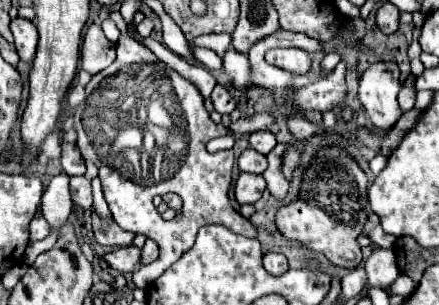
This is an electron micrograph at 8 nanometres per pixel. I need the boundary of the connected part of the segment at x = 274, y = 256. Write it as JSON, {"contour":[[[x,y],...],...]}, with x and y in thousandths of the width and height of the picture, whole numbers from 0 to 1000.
{"contour":[[[604,830],[604,843],[599,843],[599,875],[604,875],[608,895],[617,895],[617,902],[645,902],[645,895],[658,882],[654,849],[649,849],[649,836],[640,836],[640,830]]]}

